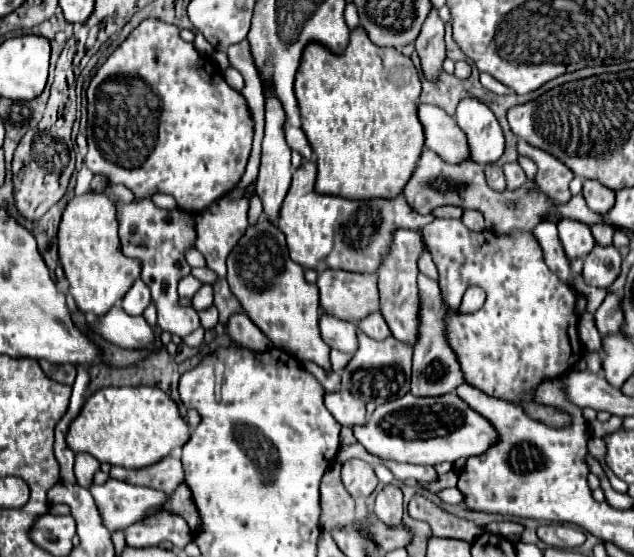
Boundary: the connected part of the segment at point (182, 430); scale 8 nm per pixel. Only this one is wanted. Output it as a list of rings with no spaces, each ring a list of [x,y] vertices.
[[[102,388],[94,392],[80,414],[72,420],[66,444],[70,450],[86,452],[98,462],[124,468],[144,468],[156,464],[170,454],[172,448],[184,446],[188,440],[188,426],[182,420],[178,406],[158,388]]]

